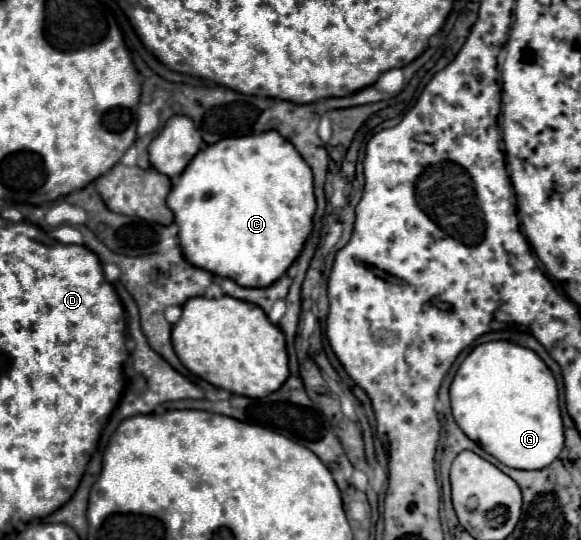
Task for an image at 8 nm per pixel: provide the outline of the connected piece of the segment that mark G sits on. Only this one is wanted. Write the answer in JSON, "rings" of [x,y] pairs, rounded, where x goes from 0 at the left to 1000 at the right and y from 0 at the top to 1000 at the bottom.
{"rings":[[[878,631],[816,643],[781,694],[775,746],[788,791],[836,839],[881,869],[933,869],[971,828],[957,702],[916,646]]]}

